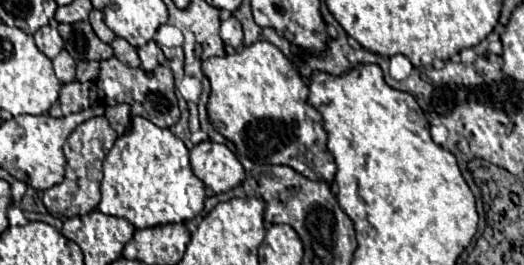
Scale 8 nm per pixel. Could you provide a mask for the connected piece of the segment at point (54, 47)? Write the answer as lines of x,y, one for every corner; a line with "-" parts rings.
48,24
48,26
42,26
36,34
34,34
34,40
36,40
36,46
42,54
46,54
50,60
58,56
58,52
62,50
64,42
56,30
56,26

